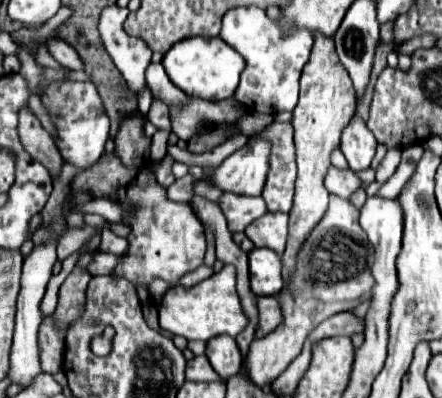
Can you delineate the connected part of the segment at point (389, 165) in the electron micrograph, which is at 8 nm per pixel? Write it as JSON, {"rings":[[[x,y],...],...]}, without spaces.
{"rings":[[[389,150],[387,156],[383,158],[383,162],[381,162],[379,168],[377,168],[375,180],[377,180],[379,184],[385,184],[385,182],[395,174],[399,162],[401,162],[401,152],[399,152],[399,150]]]}

